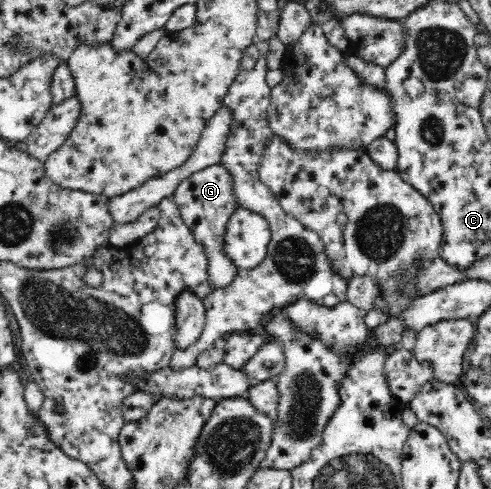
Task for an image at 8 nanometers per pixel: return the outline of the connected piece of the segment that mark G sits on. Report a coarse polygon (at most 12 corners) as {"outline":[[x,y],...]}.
{"outline":[[219,165],[192,173],[173,192],[183,221],[207,248],[211,289],[237,267],[220,245],[239,209]]}

